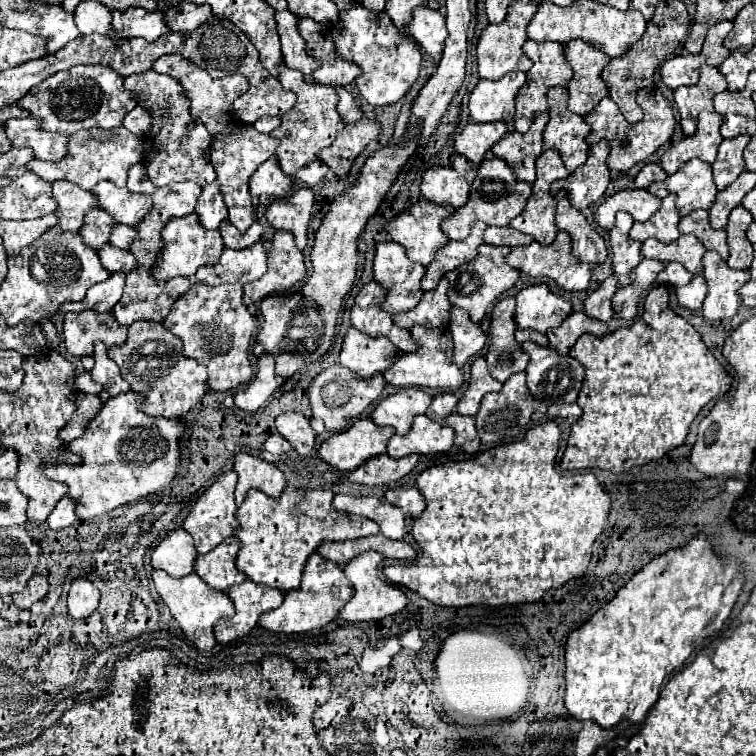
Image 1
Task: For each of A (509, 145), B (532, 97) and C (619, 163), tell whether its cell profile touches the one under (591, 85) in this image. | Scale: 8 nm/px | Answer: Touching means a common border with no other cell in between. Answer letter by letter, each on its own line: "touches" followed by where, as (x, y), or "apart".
A: apart
B: touches (568, 64)
C: touches (596, 105)

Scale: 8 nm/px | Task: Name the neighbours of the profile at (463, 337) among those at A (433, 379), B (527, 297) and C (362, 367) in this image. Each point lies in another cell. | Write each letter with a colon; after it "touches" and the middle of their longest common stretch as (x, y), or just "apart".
A: touches (452, 348)
B: apart
C: apart

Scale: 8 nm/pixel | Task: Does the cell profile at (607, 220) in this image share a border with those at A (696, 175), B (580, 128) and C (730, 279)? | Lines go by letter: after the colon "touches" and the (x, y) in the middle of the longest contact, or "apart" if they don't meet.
A: touches (653, 194)
B: apart
C: apart

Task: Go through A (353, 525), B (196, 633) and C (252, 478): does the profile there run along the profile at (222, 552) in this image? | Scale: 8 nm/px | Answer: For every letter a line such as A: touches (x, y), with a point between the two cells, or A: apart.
A: touches (236, 557)
B: touches (207, 583)
C: apart

